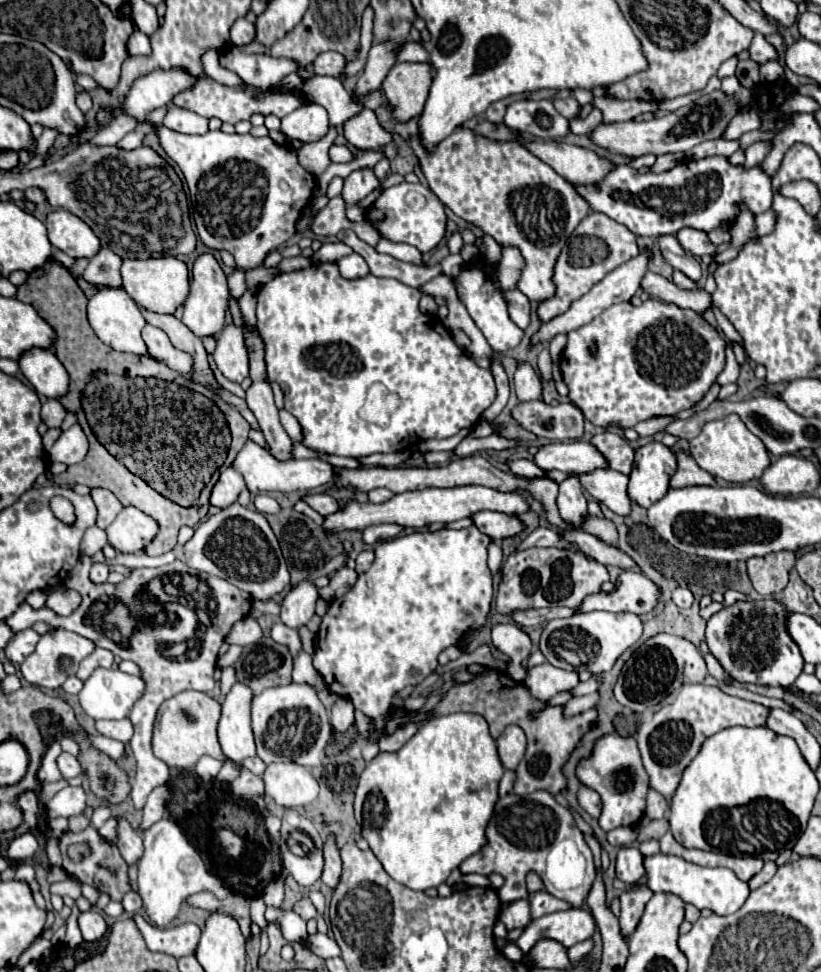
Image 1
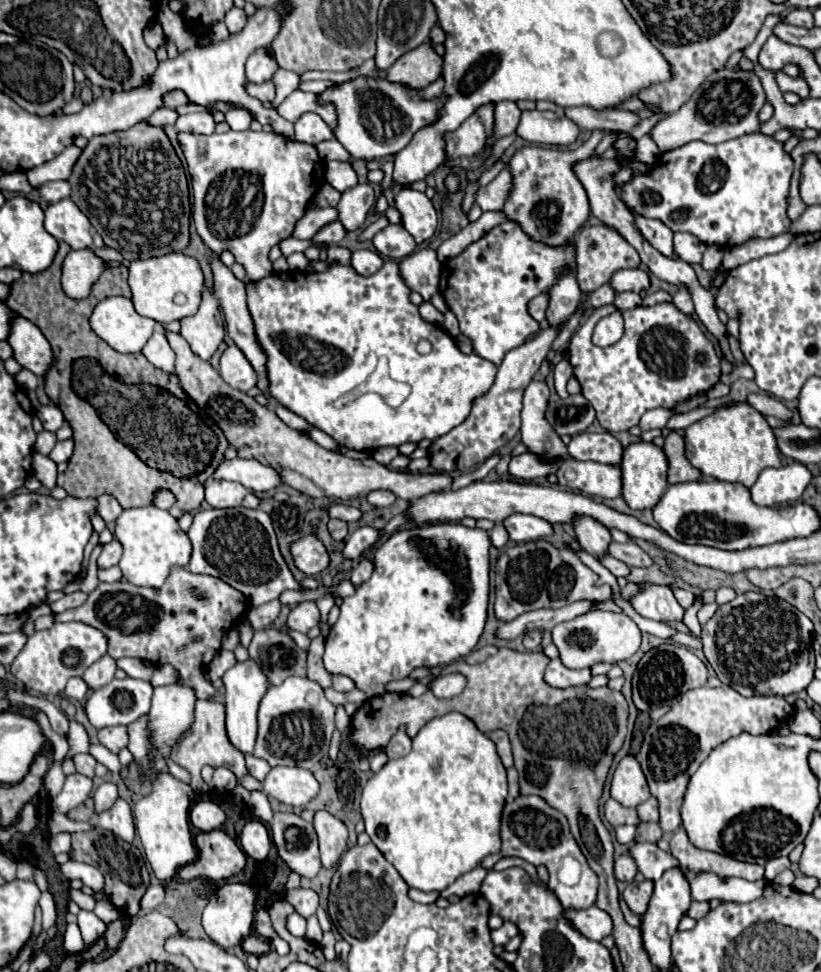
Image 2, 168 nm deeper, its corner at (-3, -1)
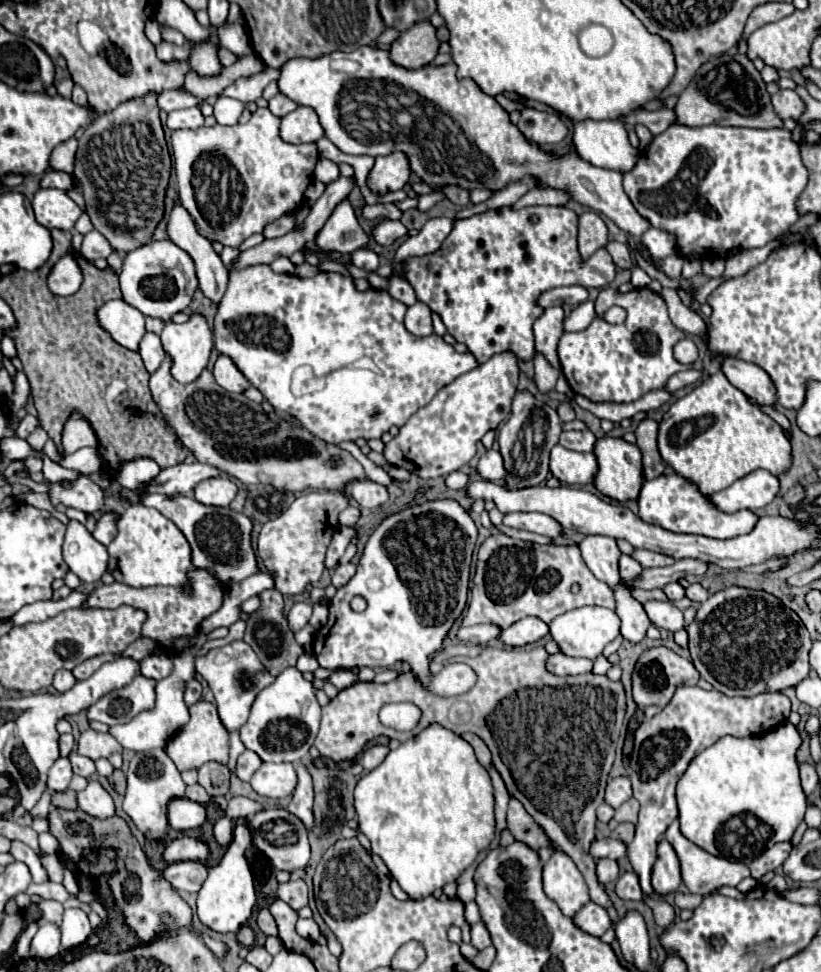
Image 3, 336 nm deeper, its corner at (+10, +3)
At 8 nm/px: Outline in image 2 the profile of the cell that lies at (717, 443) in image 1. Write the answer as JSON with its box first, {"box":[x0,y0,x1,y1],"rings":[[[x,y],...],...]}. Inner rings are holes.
{"box":[685,402,781,488],"rings":[[[737,402],[733,406],[719,406],[711,416],[685,428],[685,456],[693,468],[703,476],[711,476],[723,482],[739,482],[745,488],[755,484],[763,468],[781,466],[781,450],[777,438],[767,420],[751,408],[747,402]]]}

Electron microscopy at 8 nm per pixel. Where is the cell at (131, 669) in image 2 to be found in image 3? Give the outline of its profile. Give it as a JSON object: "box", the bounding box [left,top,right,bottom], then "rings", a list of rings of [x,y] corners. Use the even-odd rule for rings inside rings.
{"box":[110,652,196,752],"rings":[[[180,652],[174,656],[174,668],[172,674],[158,680],[156,682],[156,706],[152,710],[140,712],[138,716],[134,716],[134,720],[120,724],[120,726],[112,726],[110,734],[126,748],[126,750],[134,750],[134,752],[146,752],[150,748],[164,748],[166,742],[190,720],[188,714],[188,706],[184,702],[184,692],[186,692],[186,684],[190,680],[194,680],[196,668],[194,668],[194,660],[196,656],[192,652]]]}

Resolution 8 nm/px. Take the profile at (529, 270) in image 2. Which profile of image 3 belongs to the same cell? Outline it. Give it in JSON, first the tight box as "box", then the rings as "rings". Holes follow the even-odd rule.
{"box":[404,206,616,364],"rings":[[[566,206],[490,210],[458,220],[436,252],[404,260],[404,272],[418,300],[440,314],[448,334],[466,344],[480,364],[506,350],[530,360],[536,354],[532,324],[542,314],[536,306],[540,292],[572,285],[608,288],[616,276],[604,248],[588,262],[580,262],[577,236],[578,215]],[[534,214],[538,222],[530,222]]]}

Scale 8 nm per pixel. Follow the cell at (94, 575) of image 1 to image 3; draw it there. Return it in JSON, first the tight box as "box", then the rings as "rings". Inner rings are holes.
{"box":[92,514,116,546],"rings":[[[104,514],[104,516],[98,520],[98,526],[96,526],[96,530],[94,530],[92,536],[94,536],[100,544],[108,546],[108,544],[114,540],[114,536],[116,536],[116,516],[114,516],[114,514]]]}

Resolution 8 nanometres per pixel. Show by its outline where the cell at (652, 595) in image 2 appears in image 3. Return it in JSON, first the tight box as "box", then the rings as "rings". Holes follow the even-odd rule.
{"box":[644,600,686,632],"rings":[[[648,600],[648,602],[644,604],[644,608],[646,608],[646,614],[648,614],[650,622],[652,622],[654,626],[658,626],[660,630],[664,628],[664,630],[676,632],[676,630],[680,630],[680,628],[686,626],[682,612],[680,612],[674,604],[670,604],[670,602]]]}

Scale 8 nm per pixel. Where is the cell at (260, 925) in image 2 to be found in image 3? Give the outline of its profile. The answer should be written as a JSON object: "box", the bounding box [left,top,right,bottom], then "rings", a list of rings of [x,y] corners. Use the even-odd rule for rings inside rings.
{"box":[256,908,278,936],"rings":[[[262,908],[262,910],[258,912],[256,922],[258,922],[258,928],[260,928],[266,936],[276,936],[276,934],[278,934],[278,930],[276,930],[276,922],[274,922],[274,918],[270,916],[270,912],[268,912],[266,908]]]}

